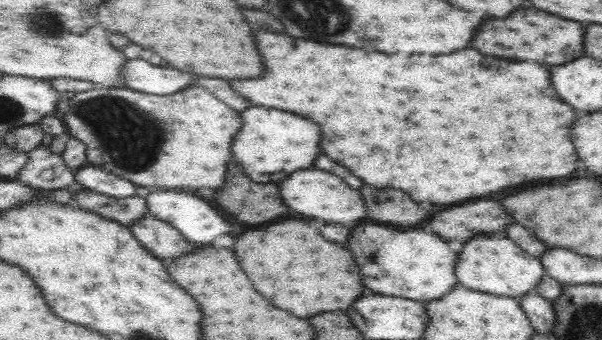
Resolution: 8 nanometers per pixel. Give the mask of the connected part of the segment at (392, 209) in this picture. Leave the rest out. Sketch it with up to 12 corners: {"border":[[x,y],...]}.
{"border":[[361,185],[367,217],[413,225],[427,211],[397,189]]}

